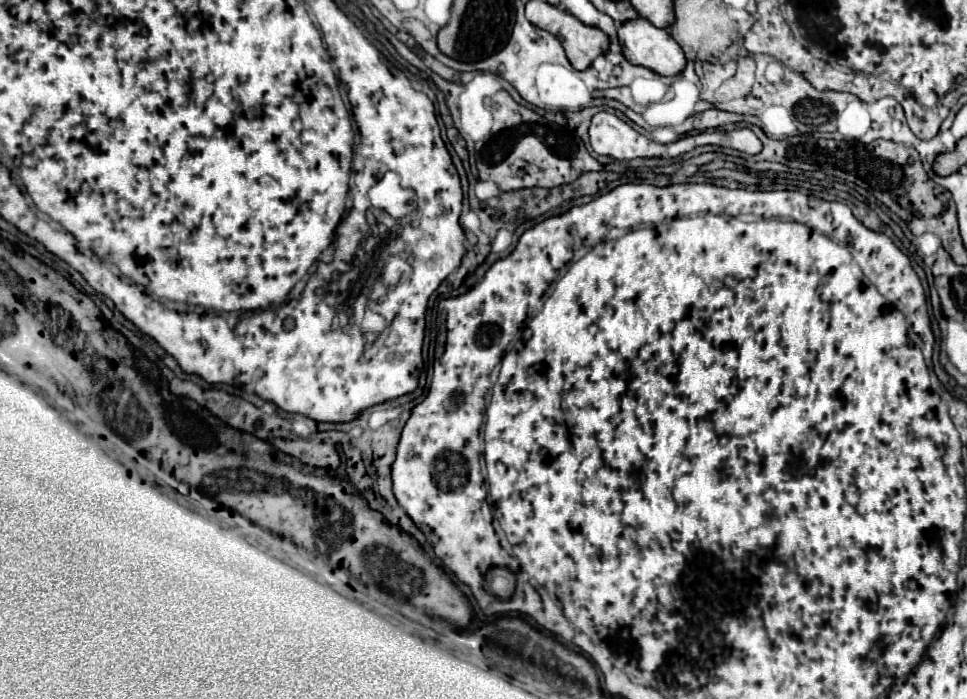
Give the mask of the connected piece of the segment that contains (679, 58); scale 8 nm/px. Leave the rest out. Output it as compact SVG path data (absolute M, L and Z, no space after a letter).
M646 18L620 26L618 40L630 64L650 68L660 76L676 76L686 66L684 52L674 38L666 30L652 26Z

